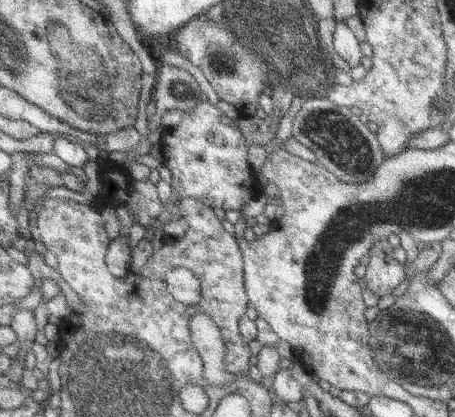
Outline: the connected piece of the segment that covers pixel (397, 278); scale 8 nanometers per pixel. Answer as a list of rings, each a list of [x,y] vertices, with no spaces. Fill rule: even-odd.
[[[386,238],[368,250],[365,265],[366,286],[378,298],[391,294],[406,278],[405,263],[396,261],[394,248]]]

